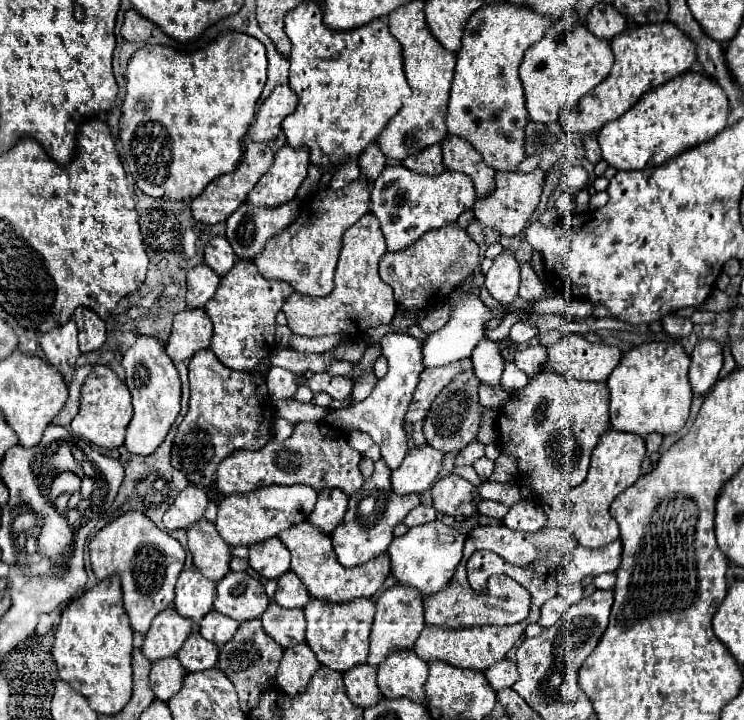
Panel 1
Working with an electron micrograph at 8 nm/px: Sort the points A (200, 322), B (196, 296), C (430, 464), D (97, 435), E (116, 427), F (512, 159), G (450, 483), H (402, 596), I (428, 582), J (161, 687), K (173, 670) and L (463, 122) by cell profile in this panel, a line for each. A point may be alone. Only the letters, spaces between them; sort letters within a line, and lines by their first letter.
A
B
C
D E
F L
G
H
I
J K

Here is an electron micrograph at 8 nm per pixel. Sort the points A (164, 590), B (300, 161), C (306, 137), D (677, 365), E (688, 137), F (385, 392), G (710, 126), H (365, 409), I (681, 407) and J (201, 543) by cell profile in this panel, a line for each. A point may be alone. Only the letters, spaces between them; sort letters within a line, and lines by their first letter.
A
B
C
D I
E G
F H
J

